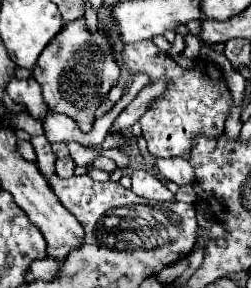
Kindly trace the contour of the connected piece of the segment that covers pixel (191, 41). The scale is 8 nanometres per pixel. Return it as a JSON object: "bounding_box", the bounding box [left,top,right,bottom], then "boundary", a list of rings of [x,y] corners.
{"bounding_box":[182,34,201,57],"boundary":[[[188,34],[188,35],[184,36],[184,39],[186,40],[186,47],[182,51],[182,54],[186,57],[198,56],[199,51],[201,49],[201,43],[199,41],[199,38],[195,35]]]}

